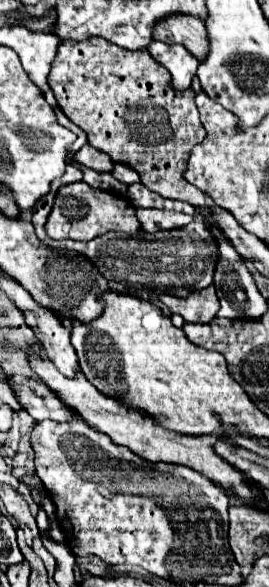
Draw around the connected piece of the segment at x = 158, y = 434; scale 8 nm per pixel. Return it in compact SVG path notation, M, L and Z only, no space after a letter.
M30 354L28 356L30 366L34 368L34 372L42 378L42 382L54 390L62 402L66 402L66 406L74 408L76 412L80 412L80 416L88 422L88 426L98 428L100 432L108 434L112 438L114 444L120 446L128 446L132 452L136 452L142 458L148 458L150 462L172 462L172 464L184 464L200 474L204 474L206 478L220 482L222 486L232 486L236 490L236 494L240 498L244 498L244 504L252 504L252 494L248 490L248 486L244 484L244 474L238 472L234 466L230 466L226 460L222 460L214 450L212 444L215 444L219 439L219 433L208 436L184 436L172 430L166 430L158 424L154 424L152 418L130 410L126 406L122 406L120 402L116 402L114 398L106 398L102 392L98 392L88 380L86 376L80 372L78 378L70 380L66 376L62 376L56 366L50 360L40 360L38 354Z

